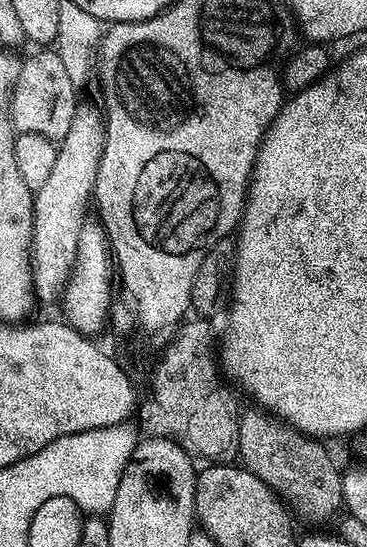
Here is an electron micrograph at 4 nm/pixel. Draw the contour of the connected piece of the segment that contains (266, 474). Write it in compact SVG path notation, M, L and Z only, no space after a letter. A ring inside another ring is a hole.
M250 407L247 413L245 410L238 421L237 456L249 473L256 475L256 479L263 481L297 516L299 513L306 521L326 521L329 517L339 516L343 508L342 473L321 440L307 437L286 422L254 407Z

